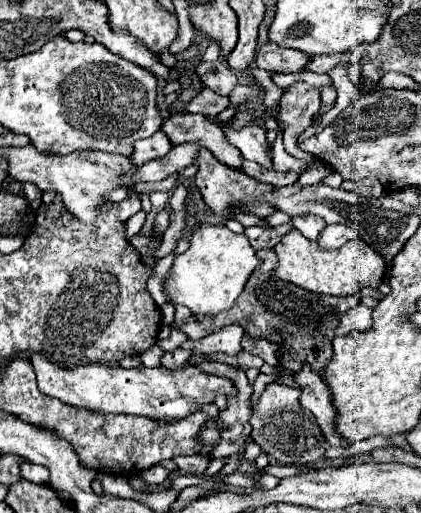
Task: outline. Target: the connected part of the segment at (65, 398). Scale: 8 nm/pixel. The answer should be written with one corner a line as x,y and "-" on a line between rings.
30,355
30,361
38,377
38,389
44,395
56,397
70,407
96,411
104,415
124,413
142,415
162,423
176,423
178,419
184,419
186,415
198,411
202,405
214,403
218,393
224,393
226,397
234,395
234,383
230,379
206,375
188,363
178,371
168,371
166,367
124,369
108,365
82,365
76,369
60,369
42,355

